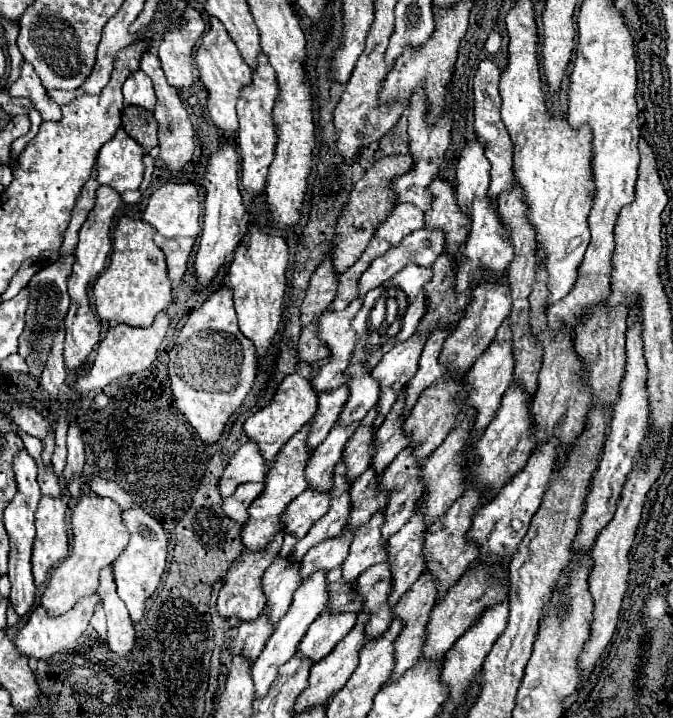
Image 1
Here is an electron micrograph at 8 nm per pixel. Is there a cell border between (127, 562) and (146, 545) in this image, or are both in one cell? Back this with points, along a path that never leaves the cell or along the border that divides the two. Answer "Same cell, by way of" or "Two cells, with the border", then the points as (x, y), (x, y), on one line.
Same cell, by way of (131, 551)

